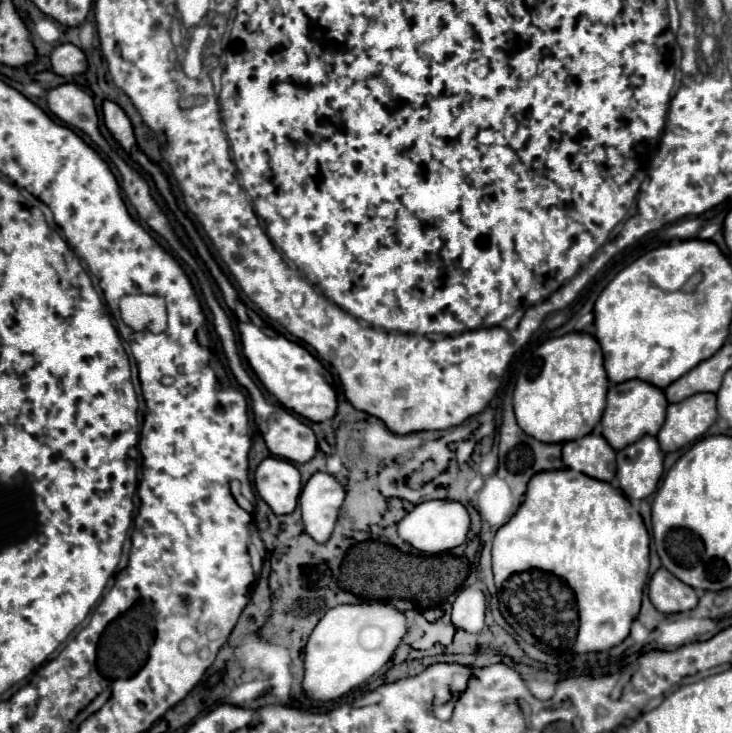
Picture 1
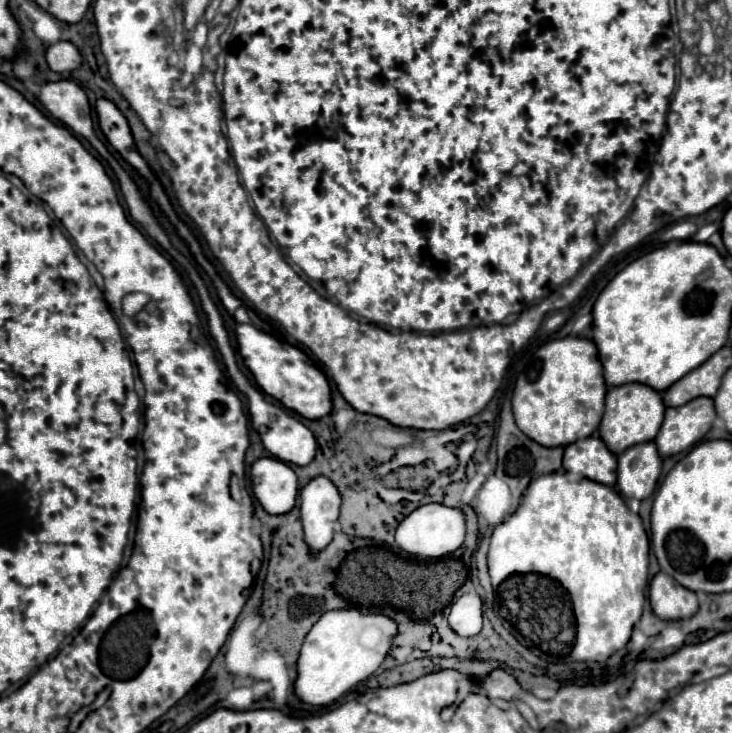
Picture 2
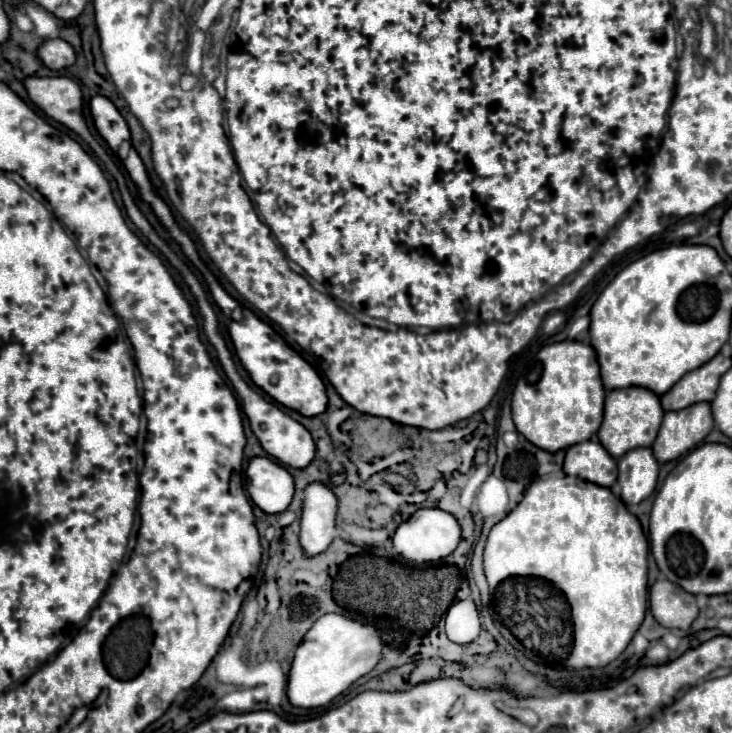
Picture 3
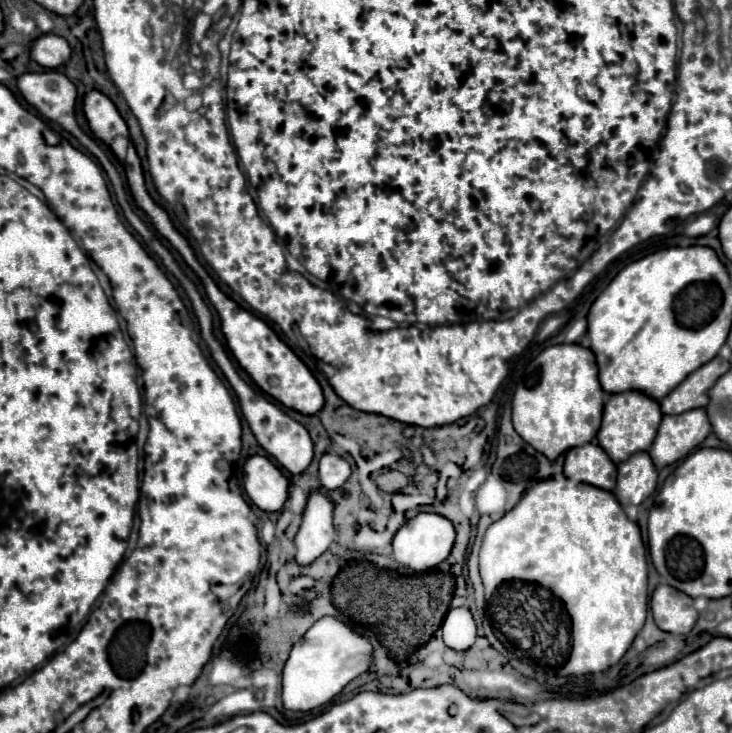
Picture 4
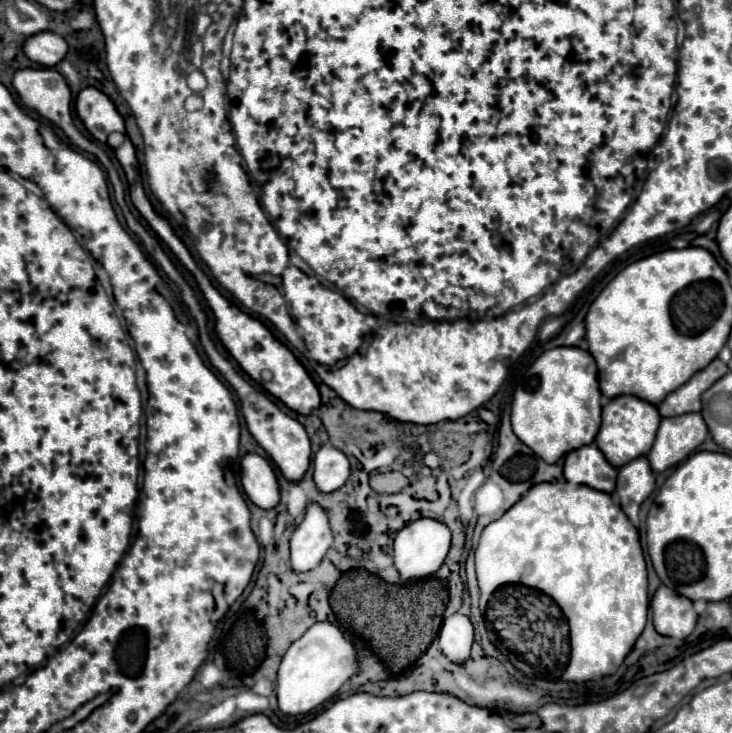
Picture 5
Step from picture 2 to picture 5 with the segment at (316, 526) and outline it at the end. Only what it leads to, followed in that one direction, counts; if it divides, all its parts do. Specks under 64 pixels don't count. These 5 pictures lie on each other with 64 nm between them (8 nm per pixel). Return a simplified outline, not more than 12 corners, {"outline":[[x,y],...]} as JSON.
{"outline":[[310,504],[290,538],[294,572],[316,568],[334,544],[326,510]]}

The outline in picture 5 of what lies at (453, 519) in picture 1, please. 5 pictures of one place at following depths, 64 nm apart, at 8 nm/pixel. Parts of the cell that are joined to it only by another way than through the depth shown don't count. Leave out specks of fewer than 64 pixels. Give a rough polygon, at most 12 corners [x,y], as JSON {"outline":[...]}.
{"outline":[[420,518],[394,540],[402,582],[434,576],[450,550],[446,524]]}

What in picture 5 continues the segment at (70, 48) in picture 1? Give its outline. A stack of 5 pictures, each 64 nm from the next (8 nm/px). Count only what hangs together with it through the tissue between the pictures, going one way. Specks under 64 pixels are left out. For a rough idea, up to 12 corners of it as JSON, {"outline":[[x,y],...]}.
{"outline":[[46,30],[28,36],[22,50],[52,68],[66,56],[62,36]]}

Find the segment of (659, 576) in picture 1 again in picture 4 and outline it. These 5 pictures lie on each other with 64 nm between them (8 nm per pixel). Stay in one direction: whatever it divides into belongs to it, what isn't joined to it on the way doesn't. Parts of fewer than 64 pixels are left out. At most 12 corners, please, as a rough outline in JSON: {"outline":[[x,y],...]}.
{"outline":[[656,586],[650,608],[664,632],[688,634],[698,620],[694,600]]}

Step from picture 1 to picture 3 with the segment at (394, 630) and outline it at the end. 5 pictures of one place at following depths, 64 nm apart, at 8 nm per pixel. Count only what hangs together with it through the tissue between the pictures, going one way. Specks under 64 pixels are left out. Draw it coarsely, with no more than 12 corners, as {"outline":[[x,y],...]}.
{"outline":[[324,614],[294,652],[286,696],[318,708],[380,660],[370,622]]}

